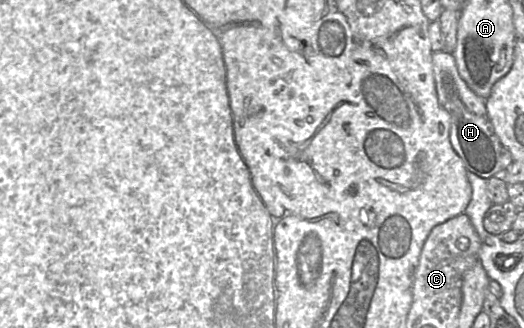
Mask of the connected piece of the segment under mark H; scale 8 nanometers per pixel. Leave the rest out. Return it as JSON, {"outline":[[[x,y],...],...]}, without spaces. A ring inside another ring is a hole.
{"outline":[[[432,51],[432,64],[438,101],[450,120],[450,143],[466,171],[486,180],[499,175],[503,170],[500,162],[502,144],[487,113],[486,99],[472,91],[461,78],[452,53]]]}

